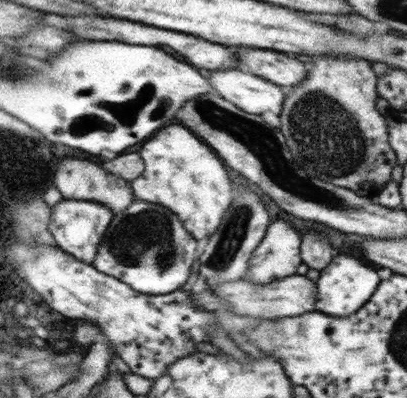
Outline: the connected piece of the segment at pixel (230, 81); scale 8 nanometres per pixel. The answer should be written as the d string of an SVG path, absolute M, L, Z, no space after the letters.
M220 70L212 72L207 80L210 80L216 95L250 114L271 110L279 115L285 99L280 85L244 72L246 70Z

